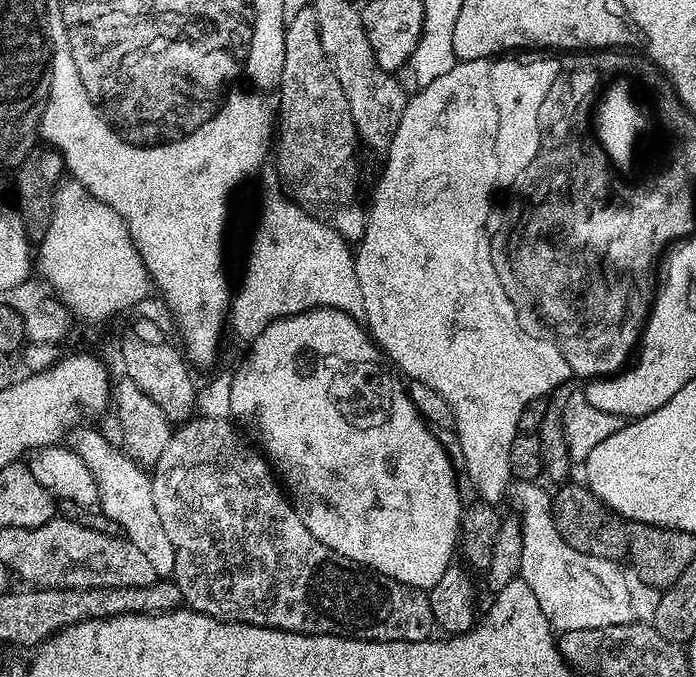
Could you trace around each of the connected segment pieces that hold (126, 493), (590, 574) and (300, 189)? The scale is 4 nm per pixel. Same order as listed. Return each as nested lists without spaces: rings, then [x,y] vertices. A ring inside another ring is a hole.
[[[96,426],[73,428],[66,437],[66,444],[74,454],[78,454],[78,458],[82,458],[82,462],[86,462],[90,474],[94,474],[98,508],[104,511],[106,519],[113,520],[121,528],[117,529],[130,542],[134,542],[134,546],[138,546],[157,578],[171,577],[174,570],[174,546],[162,526],[162,518],[158,518],[158,506],[154,506],[151,475],[127,451],[119,452],[98,429],[92,427]]]
[[[516,482],[510,489],[511,499],[516,499],[516,508],[522,530],[522,566],[519,579],[534,590],[542,614],[557,633],[566,630],[594,630],[594,626],[622,626],[633,623],[632,608],[639,619],[651,621],[654,610],[658,610],[661,589],[642,582],[634,571],[624,572],[615,560],[594,558],[574,550],[558,534],[552,517],[551,491],[547,492],[536,482]]]
[[[303,8],[298,10],[298,14],[294,14],[292,20],[287,21],[284,29],[284,61],[278,89],[278,139],[274,144],[276,172],[280,175],[279,183],[289,200],[306,210],[306,214],[310,214],[318,222],[333,228],[340,237],[349,242],[358,242],[364,237],[366,219],[365,205],[360,205],[360,200],[356,197],[356,191],[360,188],[356,148],[358,149],[358,137],[350,118],[346,94],[342,94],[342,86],[322,50],[312,9]]]

